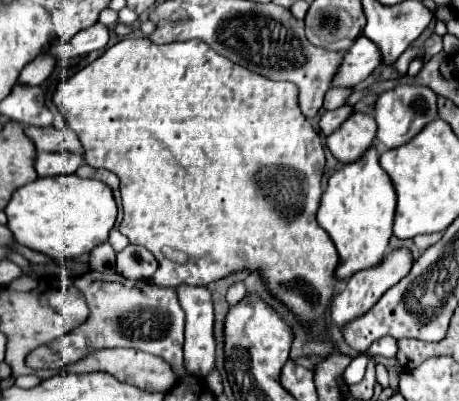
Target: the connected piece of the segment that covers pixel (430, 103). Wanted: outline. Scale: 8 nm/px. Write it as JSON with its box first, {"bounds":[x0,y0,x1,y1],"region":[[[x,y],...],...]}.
{"bounds":[375,85,437,149],"region":[[[397,85],[379,95],[375,105],[377,139],[387,147],[395,149],[413,139],[427,123],[437,119],[437,95],[423,85]]]}

